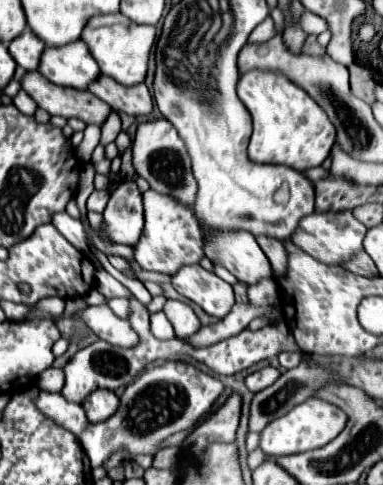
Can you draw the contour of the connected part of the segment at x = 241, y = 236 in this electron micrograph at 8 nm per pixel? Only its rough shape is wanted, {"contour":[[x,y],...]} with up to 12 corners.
{"contour":[[215,232],[205,256],[251,286],[273,268],[249,232]]}

